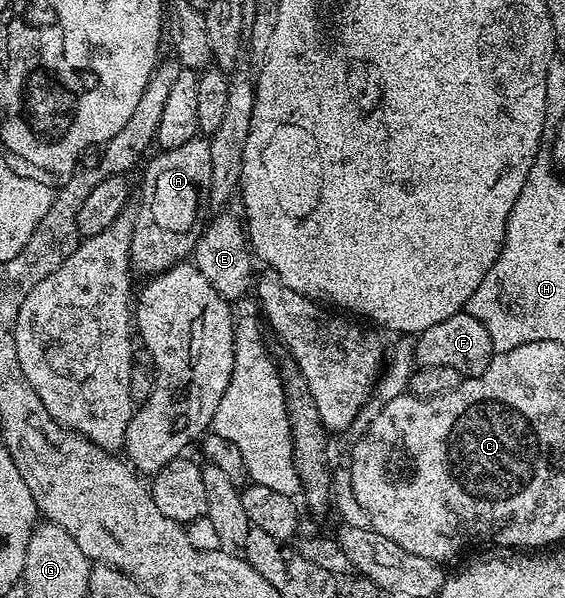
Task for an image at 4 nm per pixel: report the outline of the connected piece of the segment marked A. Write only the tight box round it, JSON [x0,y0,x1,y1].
[130,137,212,277]

